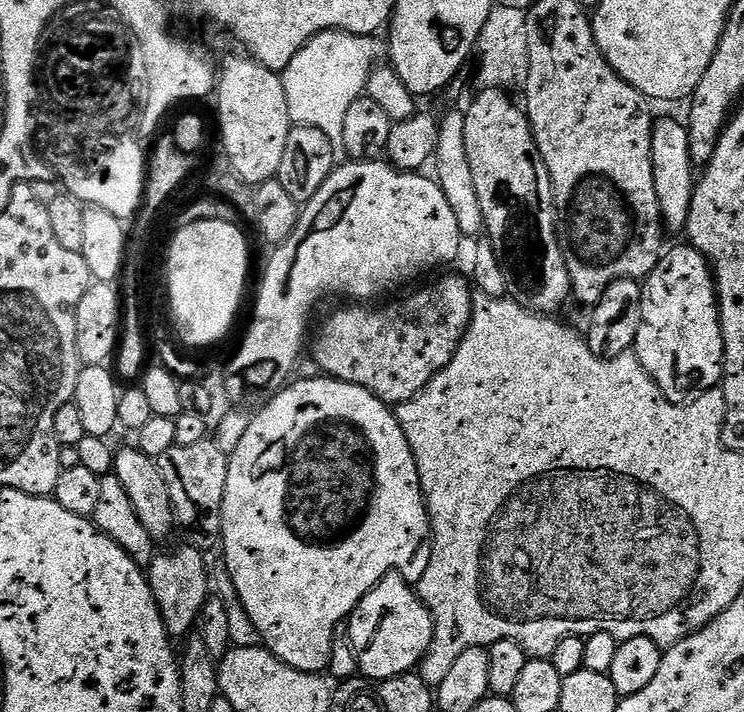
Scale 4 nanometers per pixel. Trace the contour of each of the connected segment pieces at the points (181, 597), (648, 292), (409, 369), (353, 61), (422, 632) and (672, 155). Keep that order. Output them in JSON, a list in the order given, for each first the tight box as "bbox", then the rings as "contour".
[{"bbox":[146,542,210,638],"contour":[[[187,542],[181,544],[181,548],[176,548],[173,552],[161,551],[146,569],[148,585],[154,594],[154,602],[158,602],[158,610],[162,614],[169,637],[172,638],[187,637],[197,627],[202,606],[206,606],[206,602],[210,599],[210,564],[204,561],[205,553],[201,549],[193,548]]]},{"bbox":[634,247,724,402],"contour":[[[669,247],[661,256],[658,266],[642,284],[642,322],[634,355],[650,378],[670,401],[684,402],[693,394],[703,394],[717,387],[724,378],[724,339],[720,325],[720,306],[716,299],[716,282],[708,258],[697,248]]]},{"bbox":[310,276,474,406],"contour":[[[444,276],[441,280],[436,280],[433,284],[425,286],[421,292],[416,292],[413,296],[408,296],[405,300],[400,300],[397,304],[388,304],[385,308],[372,308],[376,306],[344,306],[348,308],[340,308],[324,325],[320,328],[320,337],[316,340],[316,345],[310,348],[310,356],[317,360],[318,366],[321,367],[323,375],[342,382],[350,382],[354,386],[362,386],[366,390],[370,390],[379,400],[389,406],[399,406],[405,404],[408,400],[413,400],[415,396],[422,391],[423,388],[431,382],[435,376],[445,368],[454,358],[454,354],[458,350],[458,346],[462,342],[462,338],[468,329],[468,323],[472,317],[472,298],[474,288],[467,279],[463,280],[460,276]]]},{"bbox":[282,32,382,142],"contour":[[[319,32],[290,62],[290,66],[284,69],[282,79],[286,90],[286,102],[290,110],[290,118],[293,125],[310,126],[322,130],[326,138],[334,142],[342,141],[342,122],[346,122],[346,110],[350,110],[352,103],[359,97],[365,95],[368,79],[373,68],[377,67],[376,60],[382,56],[382,44],[376,41],[375,35],[355,36],[349,32]]]},{"bbox":[347,571,436,680],"contour":[[[399,571],[383,576],[380,583],[370,590],[370,594],[366,594],[362,602],[358,602],[347,619],[350,640],[356,651],[356,666],[359,675],[365,680],[389,680],[395,676],[409,675],[413,670],[419,669],[424,655],[432,645],[436,623],[432,620],[430,610],[420,600],[417,589],[413,585],[411,588],[400,576],[403,575]]]},{"bbox":[650,116,698,233],"contour":[[[672,116],[653,119],[650,162],[654,166],[654,191],[658,193],[658,206],[662,210],[665,229],[669,233],[683,233],[688,226],[698,179],[698,168],[690,154],[688,125],[683,119],[675,120]]]}]

